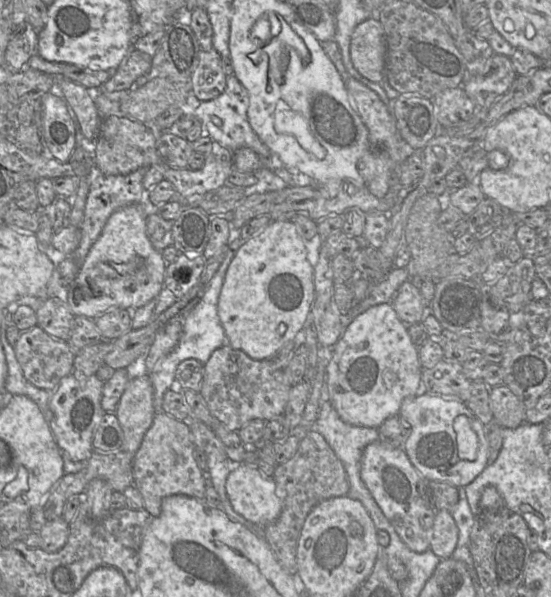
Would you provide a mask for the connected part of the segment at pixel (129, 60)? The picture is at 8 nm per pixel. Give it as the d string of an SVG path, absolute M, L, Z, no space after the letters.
M136 49L131 50L114 75L102 84L100 92L129 91L135 81L152 69L152 57Z

